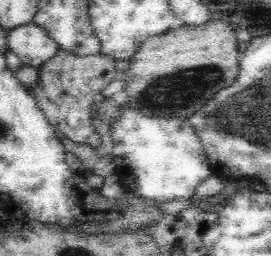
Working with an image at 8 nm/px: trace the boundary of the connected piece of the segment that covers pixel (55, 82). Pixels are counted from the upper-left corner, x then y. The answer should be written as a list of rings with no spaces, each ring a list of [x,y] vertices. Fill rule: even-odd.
[[[61,48],[54,58],[50,58],[38,69],[40,80],[34,98],[51,123],[51,127],[60,131],[72,142],[89,144],[96,149],[100,144],[100,138],[90,123],[91,106],[96,98],[100,97],[100,91],[115,79],[117,73],[115,60],[101,53],[80,56]]]

